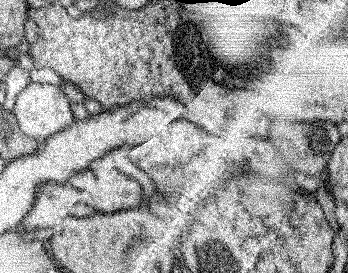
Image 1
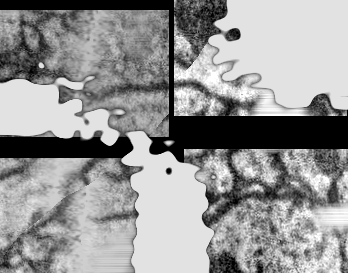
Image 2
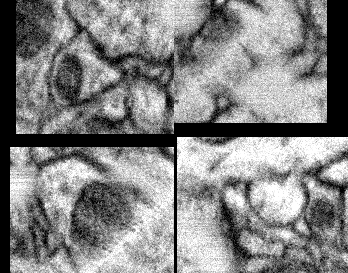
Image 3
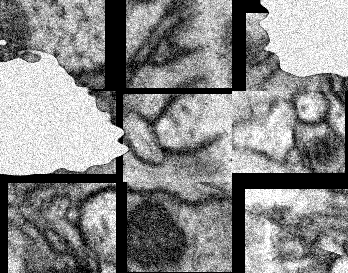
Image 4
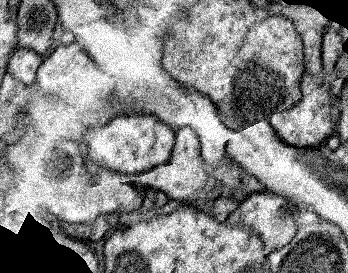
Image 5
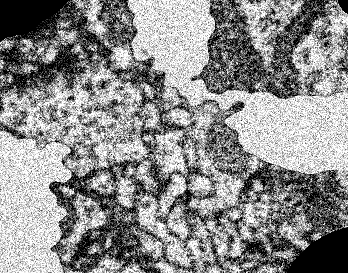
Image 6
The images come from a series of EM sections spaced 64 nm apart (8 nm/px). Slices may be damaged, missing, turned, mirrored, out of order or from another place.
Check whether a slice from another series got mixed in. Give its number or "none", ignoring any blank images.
6

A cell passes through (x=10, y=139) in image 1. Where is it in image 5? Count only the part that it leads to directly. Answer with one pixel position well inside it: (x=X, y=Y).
(x=34, y=24)

